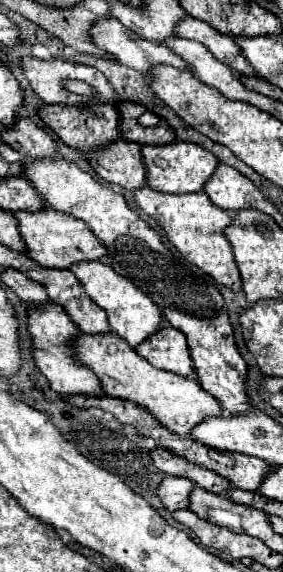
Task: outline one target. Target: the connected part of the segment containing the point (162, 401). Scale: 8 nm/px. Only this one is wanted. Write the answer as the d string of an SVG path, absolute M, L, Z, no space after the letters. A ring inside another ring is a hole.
M79 333L79 337L75 337L73 341L75 341L73 349L77 363L89 367L99 377L105 395L125 399L143 407L163 427L167 427L171 433L179 437L189 437L189 431L209 415L219 417L223 413L219 401L215 401L215 397L205 393L193 377L181 377L177 373L167 373L149 365L143 357L135 353L133 347L127 345L127 341L123 341L115 333L97 333L97 335Z

